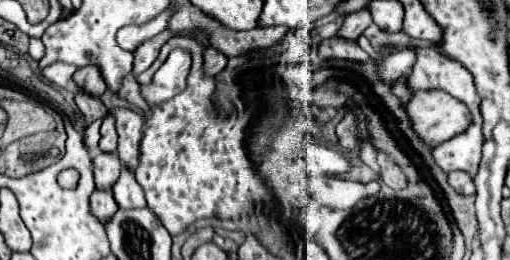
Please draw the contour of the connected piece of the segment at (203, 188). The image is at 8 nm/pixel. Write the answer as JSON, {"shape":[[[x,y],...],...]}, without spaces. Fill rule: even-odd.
{"shape":[[[180,34],[172,38],[168,44],[162,46],[156,62],[138,76],[138,82],[150,84],[154,72],[164,64],[164,60],[174,48],[182,48],[190,52],[192,56],[188,88],[184,90],[184,94],[170,98],[162,106],[152,106],[150,118],[146,116],[144,120],[144,138],[140,142],[140,166],[134,172],[138,178],[138,184],[144,188],[144,196],[146,196],[150,210],[160,218],[162,226],[172,236],[186,230],[186,226],[190,226],[198,218],[206,218],[206,216],[216,216],[222,220],[238,218],[248,208],[254,206],[254,204],[248,204],[248,170],[244,170],[244,162],[248,160],[246,126],[250,122],[250,116],[246,112],[240,112],[238,116],[218,116],[210,112],[210,96],[216,88],[214,88],[214,78],[206,76],[202,70],[202,50],[204,50],[202,44],[194,36],[188,36],[188,34]]]}

